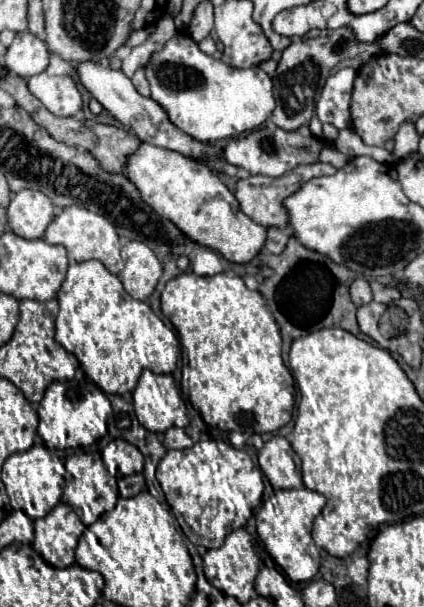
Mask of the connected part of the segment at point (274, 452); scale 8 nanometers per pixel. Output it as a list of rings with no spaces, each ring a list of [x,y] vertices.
[[[273,436],[259,452],[259,467],[273,488],[301,488],[301,464],[283,436]]]

